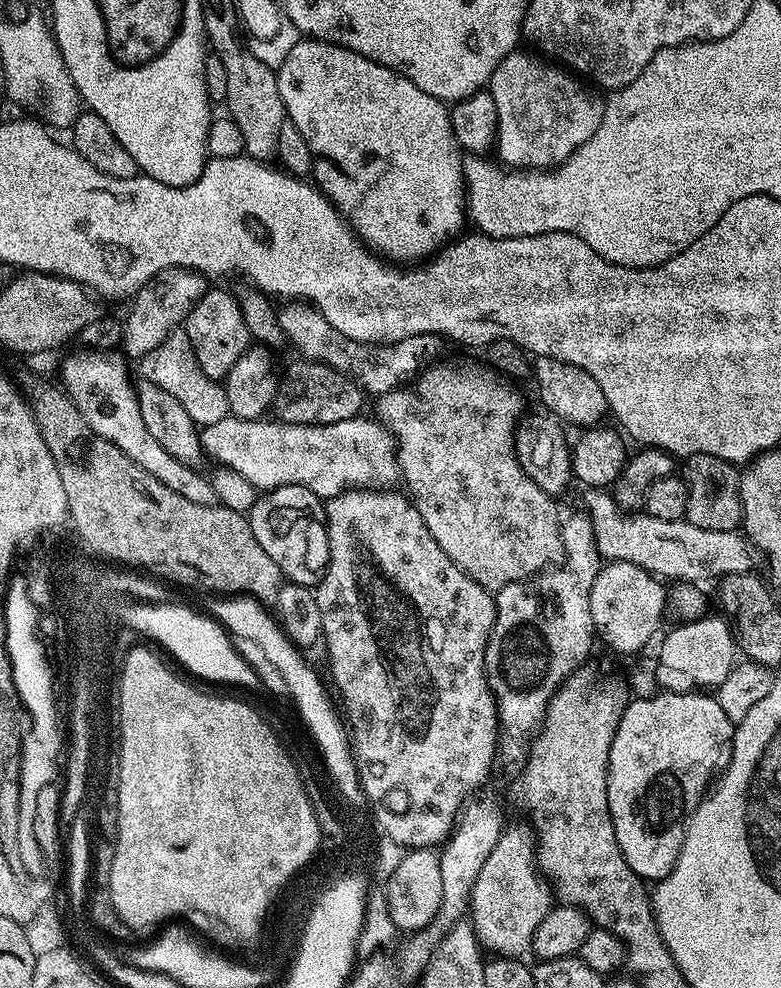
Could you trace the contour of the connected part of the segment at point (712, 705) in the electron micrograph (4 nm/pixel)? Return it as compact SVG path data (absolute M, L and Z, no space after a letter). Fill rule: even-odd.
M664 690L648 700L633 699L622 714L610 746L608 796L624 796L632 792L640 794L642 788L692 788L692 798L703 800L713 783L712 771L721 767L722 757L731 745L733 735L734 725L726 718L715 695L699 696L696 692Z

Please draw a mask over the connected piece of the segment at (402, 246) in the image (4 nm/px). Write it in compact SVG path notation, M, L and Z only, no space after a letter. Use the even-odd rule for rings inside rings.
M301 38L292 50L286 55L286 60L282 62L276 72L276 81L278 82L278 90L282 94L282 102L284 103L284 111L287 119L294 122L294 126L298 126L298 130L302 130L302 138L306 138L306 142L312 151L312 175L311 179L314 181L317 188L328 197L329 202L340 211L341 216L352 225L352 229L356 231L357 236L372 249L373 252L379 254L381 257L387 258L392 262L420 262L425 258L431 257L433 254L439 253L453 238L461 235L464 220L466 224L466 193L464 190L464 156L459 142L456 141L456 135L452 129L452 118L449 109L446 107L445 101L434 98L430 94L426 94L422 90L418 90L418 86L414 86L414 82L410 82L405 78L404 73L395 69L382 66L378 62L374 62L370 58L366 58L362 54L358 54L349 48L343 48L337 44L328 44L325 40L314 40L311 38Z

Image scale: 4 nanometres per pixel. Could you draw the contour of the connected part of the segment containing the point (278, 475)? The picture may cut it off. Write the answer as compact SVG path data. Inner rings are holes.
M228 415L222 422L203 425L199 447L221 469L234 476L246 478L257 490L267 490L278 486L302 486L315 496L331 498L349 488L387 489L401 479L400 467L396 461L396 446L392 435L375 418L362 420L355 418L333 424L286 424L276 418L243 420Z

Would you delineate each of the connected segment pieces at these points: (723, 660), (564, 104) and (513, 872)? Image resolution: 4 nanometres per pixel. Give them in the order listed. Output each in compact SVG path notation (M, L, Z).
M706 614L697 620L685 621L680 627L666 632L662 652L657 660L658 678L662 684L671 674L684 676L698 684L717 688L729 676L736 664L736 639L731 625L719 615Z
M523 50L510 53L498 66L498 70L494 70L490 81L494 106L498 106L494 148L497 153L500 151L499 163L512 170L551 170L556 165L563 164L570 158L570 154L574 154L574 150L578 150L578 146L594 138L594 130L598 130L604 113L604 100L592 96L591 87L583 88L575 75L539 55L536 56L527 56Z
M509 823L500 833L490 858L474 882L470 923L476 939L496 956L523 957L532 947L532 935L554 906L554 893L536 866L536 841L531 823Z

